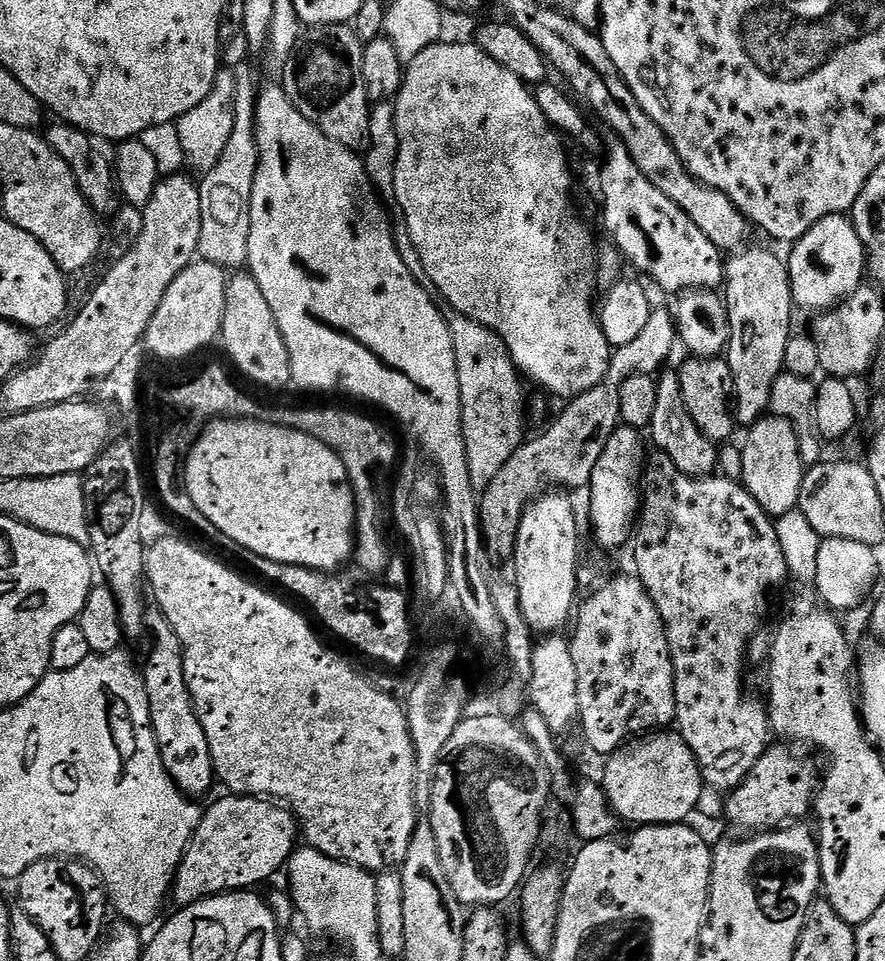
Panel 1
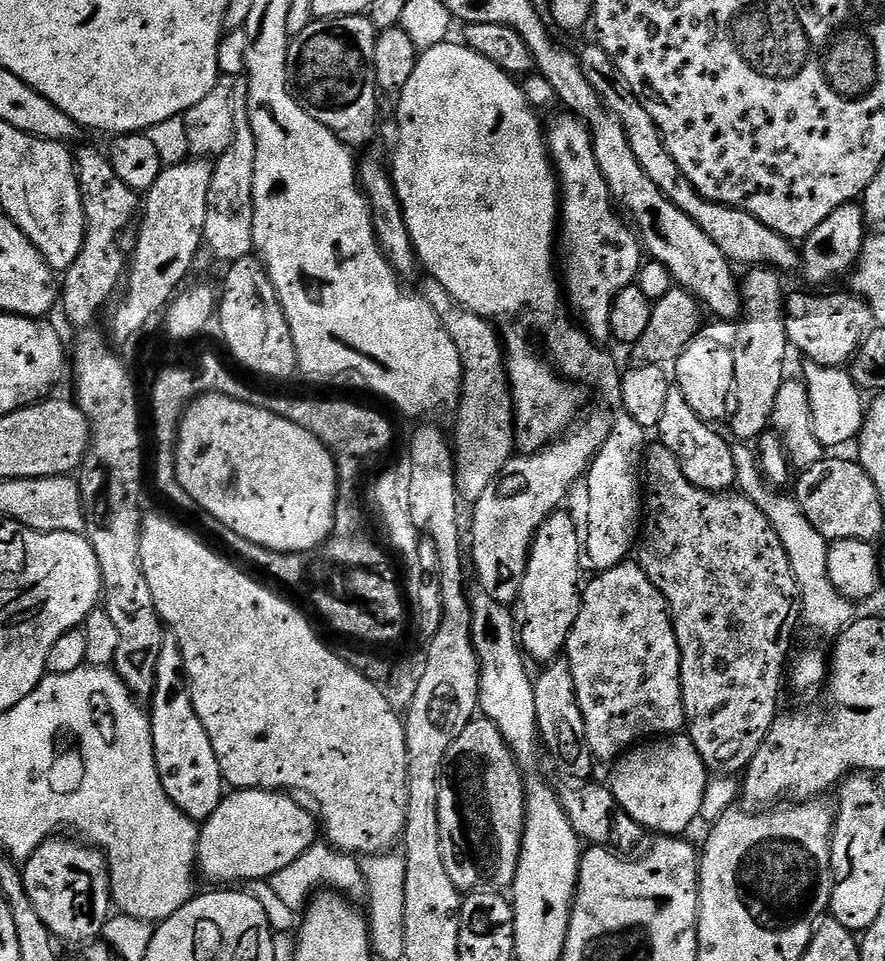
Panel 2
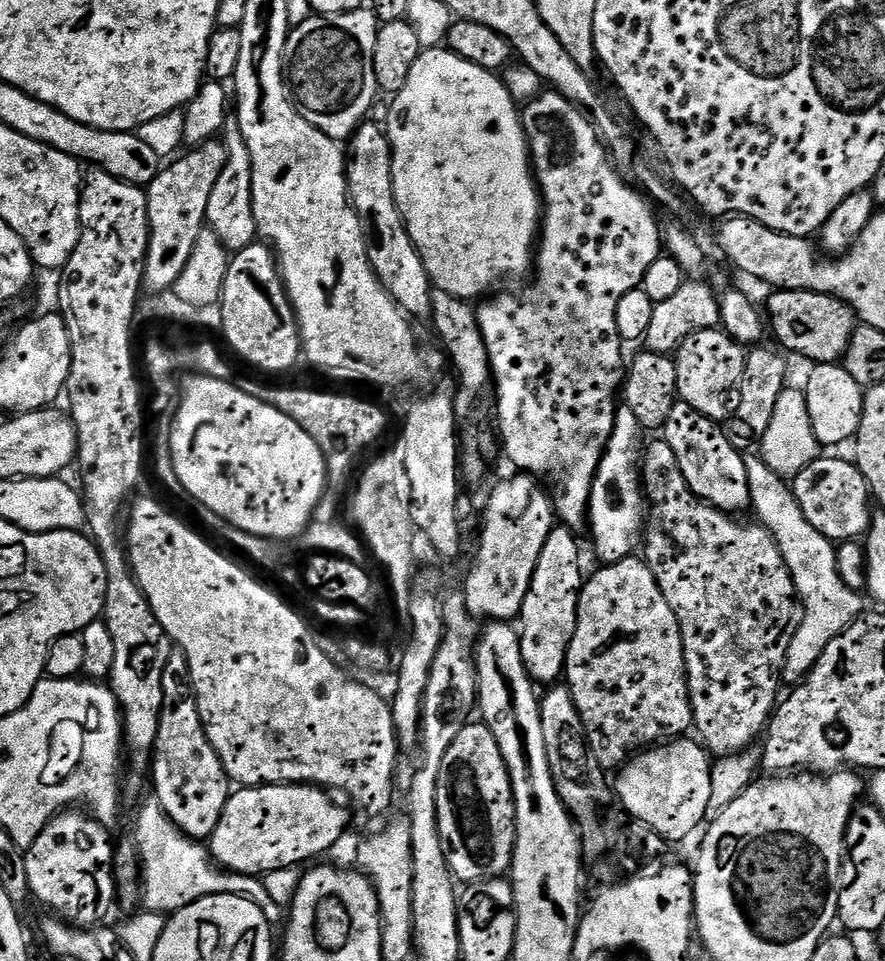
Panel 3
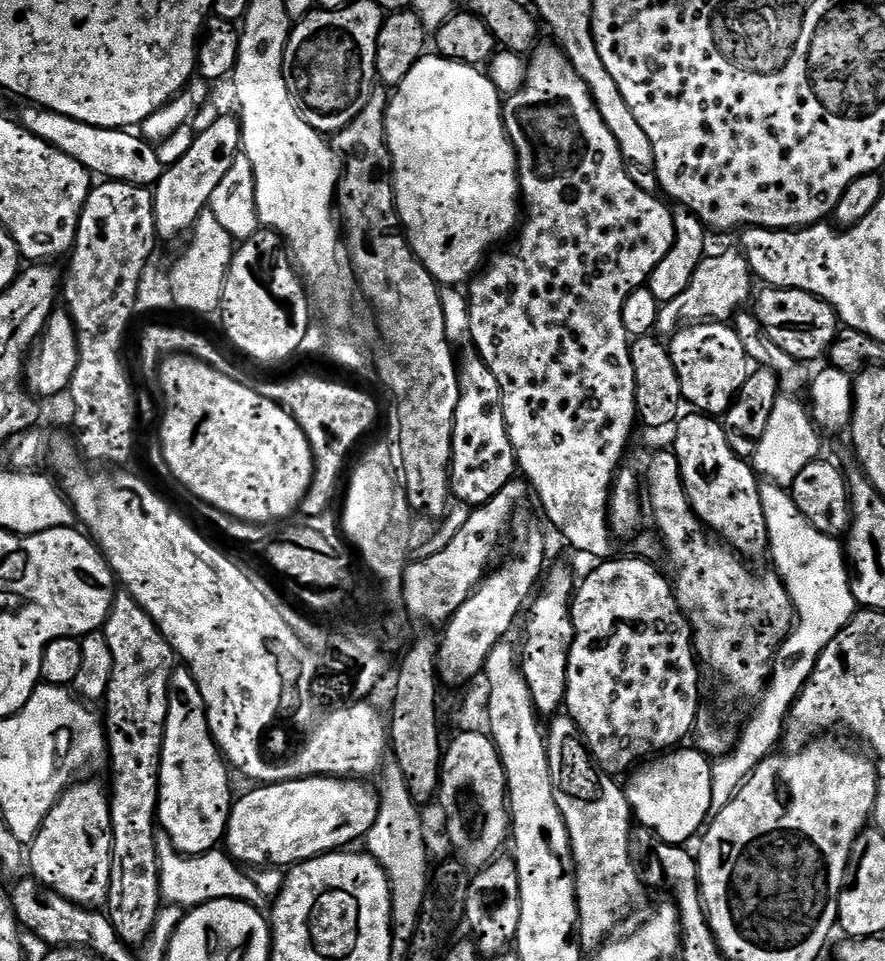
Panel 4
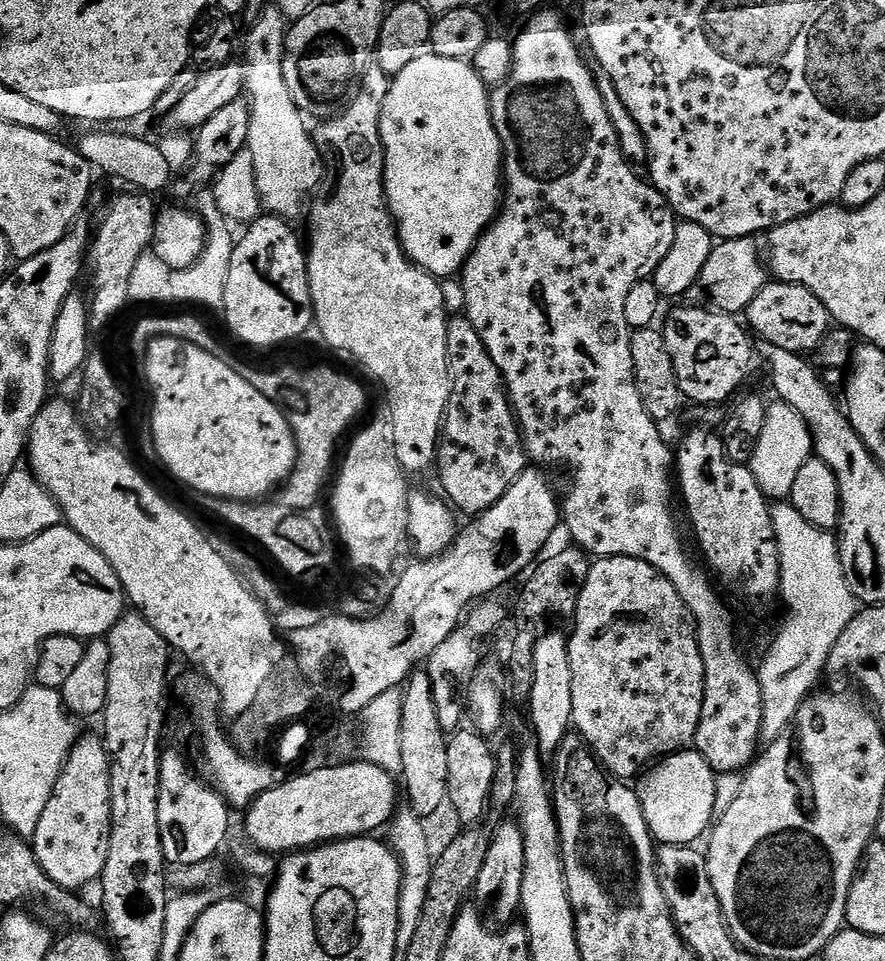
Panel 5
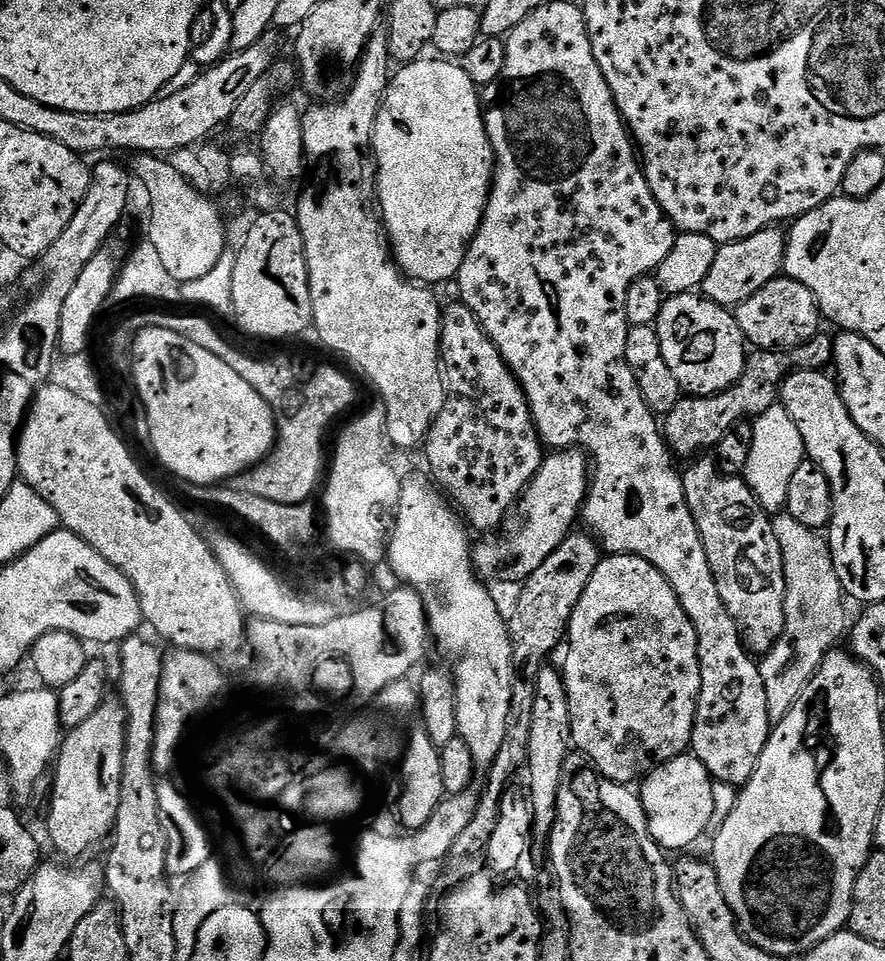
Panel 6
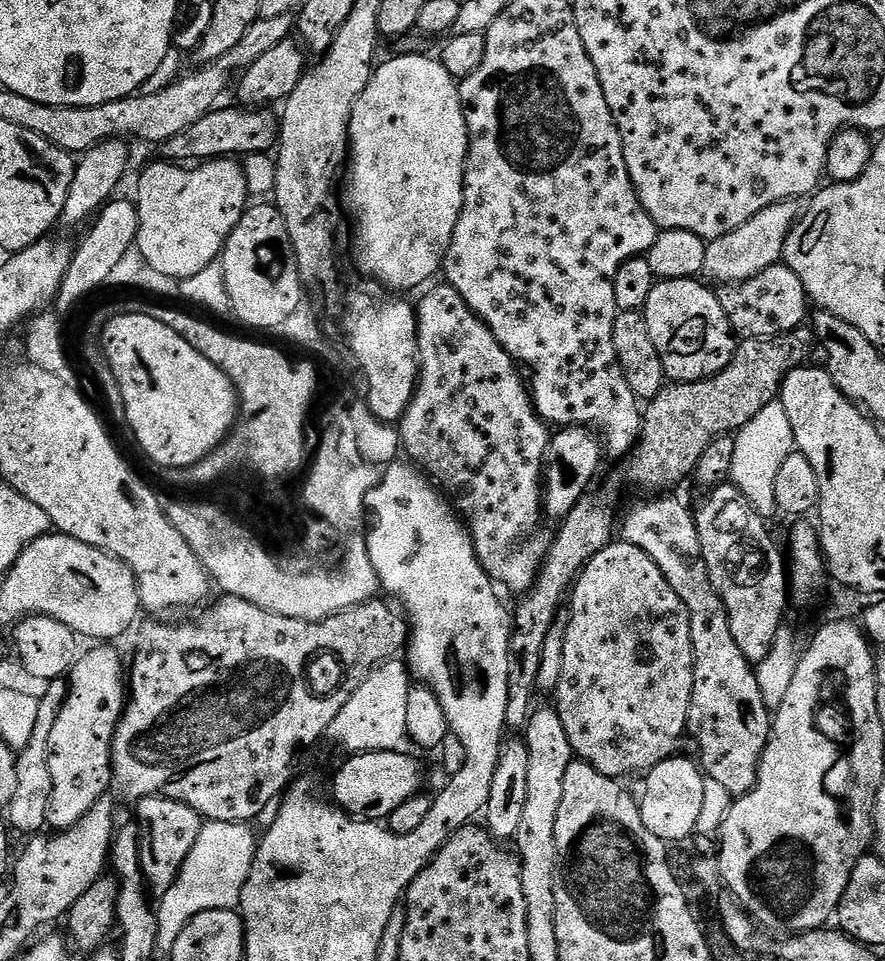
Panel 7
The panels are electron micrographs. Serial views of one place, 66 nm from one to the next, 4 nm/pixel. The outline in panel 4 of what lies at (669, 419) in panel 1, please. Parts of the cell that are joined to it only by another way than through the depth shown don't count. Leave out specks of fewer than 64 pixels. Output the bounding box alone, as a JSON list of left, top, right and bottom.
[674,410,769,553]

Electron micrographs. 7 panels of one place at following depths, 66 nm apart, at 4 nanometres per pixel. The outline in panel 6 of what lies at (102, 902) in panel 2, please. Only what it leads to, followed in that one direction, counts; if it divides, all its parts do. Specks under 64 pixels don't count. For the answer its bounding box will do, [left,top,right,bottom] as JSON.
[48,698,126,860]

